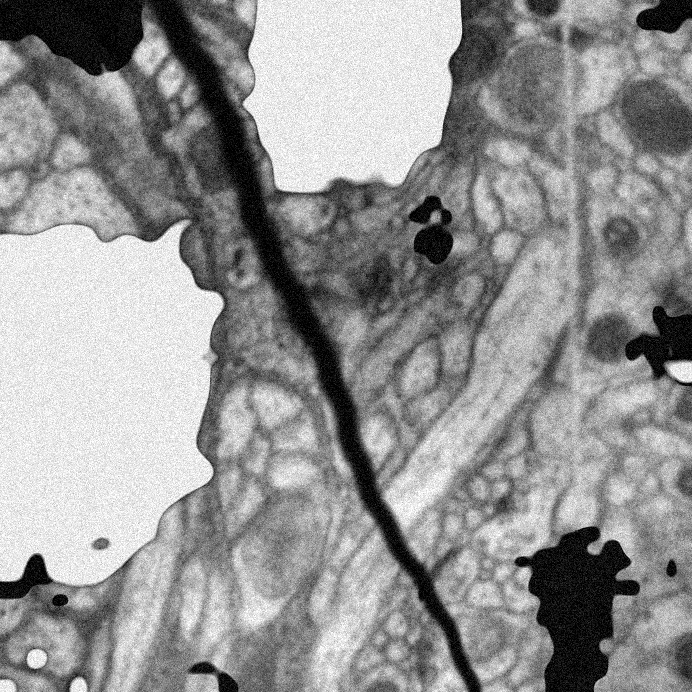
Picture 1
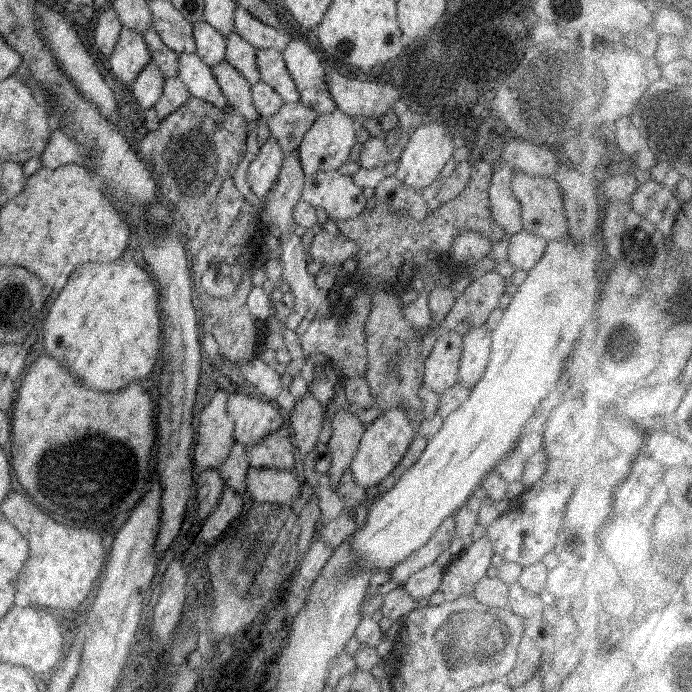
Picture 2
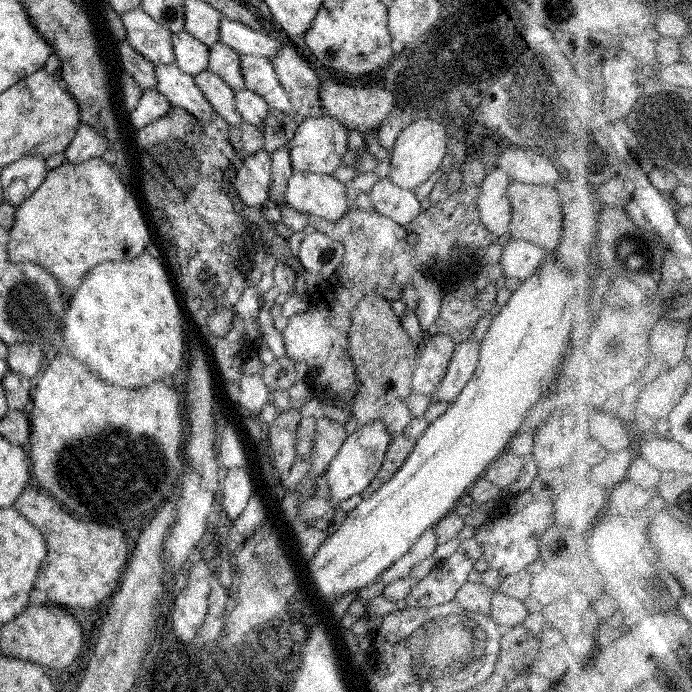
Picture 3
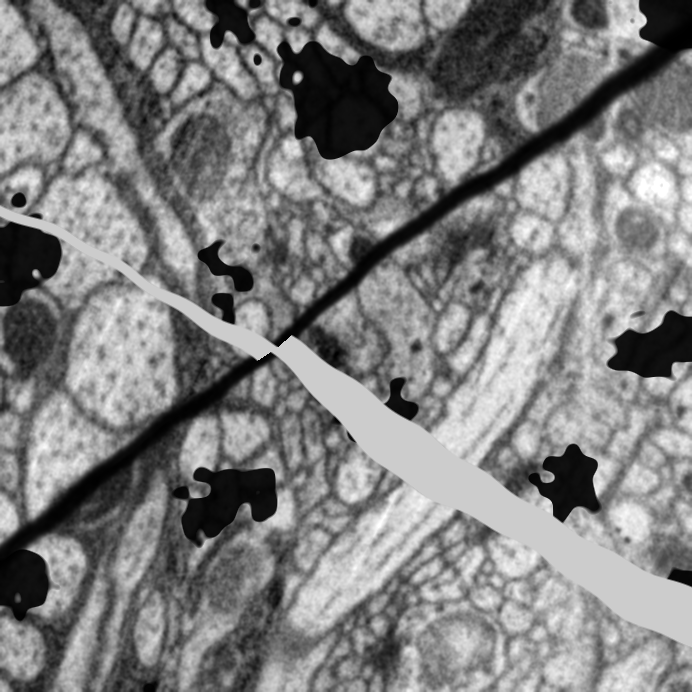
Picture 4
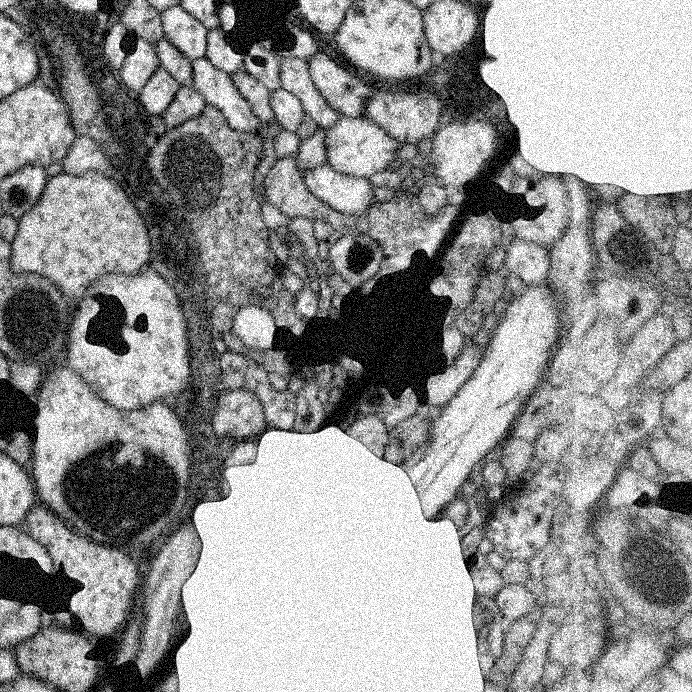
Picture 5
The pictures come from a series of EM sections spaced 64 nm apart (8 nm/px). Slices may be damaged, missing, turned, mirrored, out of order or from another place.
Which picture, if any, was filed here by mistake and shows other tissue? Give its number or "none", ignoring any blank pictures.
none

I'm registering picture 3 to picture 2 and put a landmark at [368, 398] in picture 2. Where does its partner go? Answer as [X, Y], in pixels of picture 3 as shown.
[348, 405]

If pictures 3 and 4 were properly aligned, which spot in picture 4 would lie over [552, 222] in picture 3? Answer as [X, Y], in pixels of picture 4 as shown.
[554, 187]

